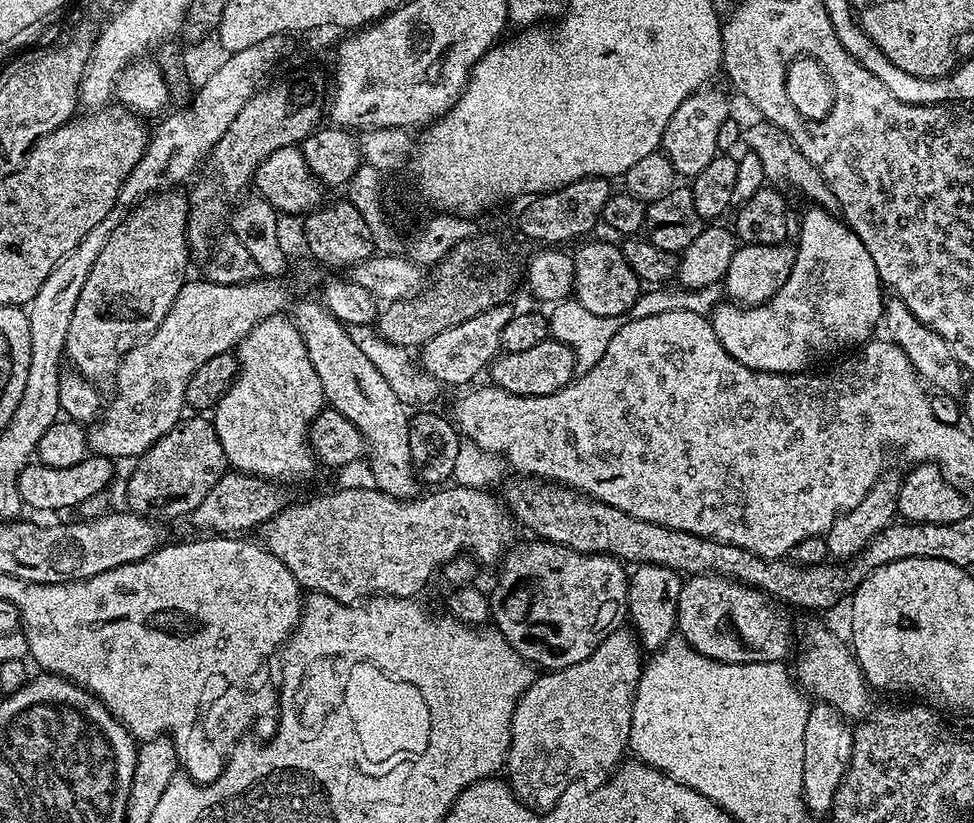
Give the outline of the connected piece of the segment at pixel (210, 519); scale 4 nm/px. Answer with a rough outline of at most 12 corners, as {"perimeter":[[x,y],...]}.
{"perimeter":[[225,471],[190,521],[246,534],[289,503],[287,487]]}

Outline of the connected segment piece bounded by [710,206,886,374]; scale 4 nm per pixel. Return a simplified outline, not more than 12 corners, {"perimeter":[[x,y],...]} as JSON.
{"perimeter":[[810,206],[786,286],[721,302],[718,342],[755,372],[804,374],[881,327],[858,234]]}

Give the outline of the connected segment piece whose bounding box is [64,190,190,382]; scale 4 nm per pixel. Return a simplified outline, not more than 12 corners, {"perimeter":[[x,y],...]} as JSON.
{"perimeter":[[147,196],[78,294],[67,363],[99,382],[186,282],[188,196]]}

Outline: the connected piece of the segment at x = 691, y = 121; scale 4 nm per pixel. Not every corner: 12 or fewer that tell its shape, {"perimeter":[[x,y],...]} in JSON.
{"perimeter":[[688,96],[664,131],[677,177],[702,174],[718,154],[728,100]]}

